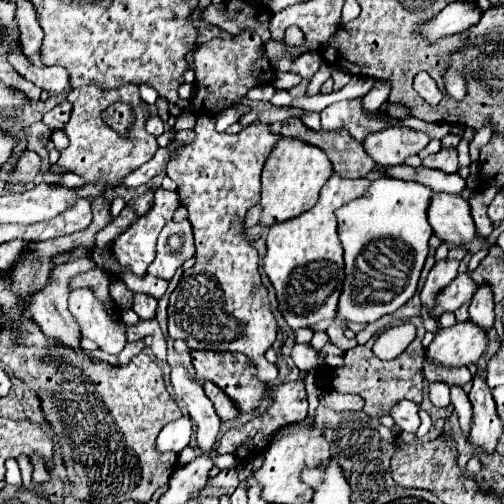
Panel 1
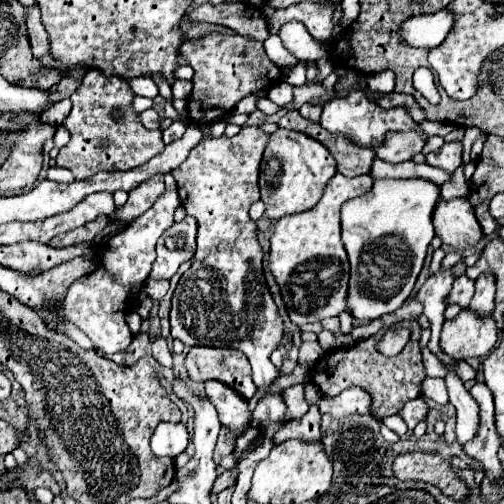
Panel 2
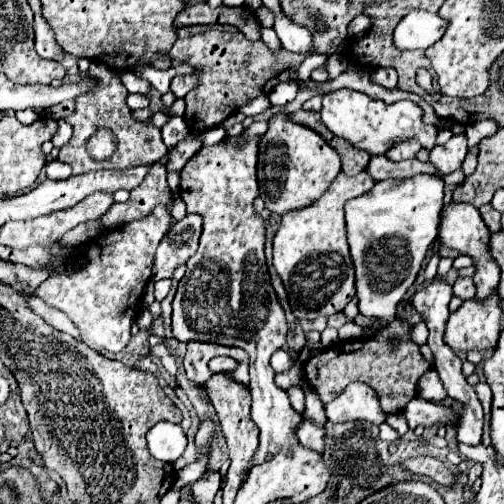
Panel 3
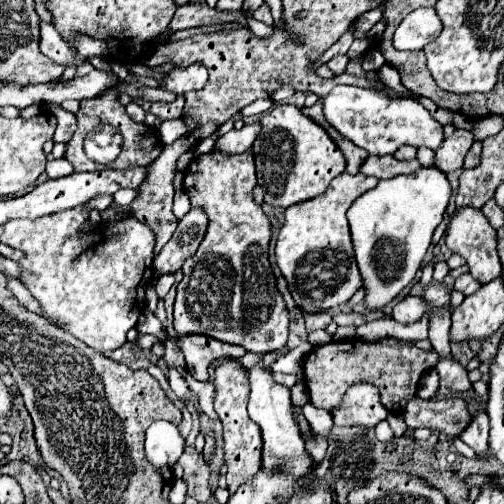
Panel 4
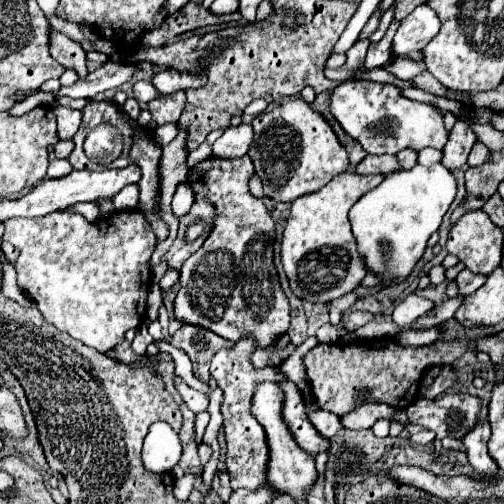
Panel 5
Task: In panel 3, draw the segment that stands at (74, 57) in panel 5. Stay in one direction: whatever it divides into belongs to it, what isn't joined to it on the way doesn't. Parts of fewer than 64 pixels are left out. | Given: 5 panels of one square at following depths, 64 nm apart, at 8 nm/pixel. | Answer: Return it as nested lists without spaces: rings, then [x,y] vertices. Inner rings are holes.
[[[34,14],[34,44],[36,44],[36,52],[42,58],[56,58],[60,56],[60,46],[56,44],[52,30],[48,28],[48,22],[42,18],[42,14]]]

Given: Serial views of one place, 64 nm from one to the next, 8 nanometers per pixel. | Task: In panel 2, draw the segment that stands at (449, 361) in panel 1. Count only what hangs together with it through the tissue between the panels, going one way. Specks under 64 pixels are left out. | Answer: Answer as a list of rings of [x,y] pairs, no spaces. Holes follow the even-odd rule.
[[[460,310],[452,322],[444,322],[440,334],[440,350],[452,360],[468,360],[486,356],[498,340],[496,322],[480,320],[470,310]]]

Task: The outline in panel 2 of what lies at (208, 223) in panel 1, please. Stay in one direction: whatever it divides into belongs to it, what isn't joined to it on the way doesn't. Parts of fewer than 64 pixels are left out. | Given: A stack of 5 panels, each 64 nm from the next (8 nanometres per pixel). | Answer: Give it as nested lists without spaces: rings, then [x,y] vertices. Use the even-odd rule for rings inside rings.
[[[200,126],[200,130],[204,134],[202,140],[190,150],[188,158],[172,170],[172,176],[178,184],[180,202],[198,223],[197,248],[192,258],[190,274],[182,274],[178,288],[172,296],[172,338],[182,340],[186,346],[236,348],[244,352],[251,364],[253,382],[260,388],[272,384],[272,380],[278,378],[278,368],[270,362],[270,352],[278,348],[284,328],[278,308],[262,276],[262,248],[256,240],[256,222],[252,222],[248,216],[248,208],[256,200],[260,200],[258,168],[270,136],[262,132],[258,126],[244,126],[232,138],[210,136],[210,126]]]

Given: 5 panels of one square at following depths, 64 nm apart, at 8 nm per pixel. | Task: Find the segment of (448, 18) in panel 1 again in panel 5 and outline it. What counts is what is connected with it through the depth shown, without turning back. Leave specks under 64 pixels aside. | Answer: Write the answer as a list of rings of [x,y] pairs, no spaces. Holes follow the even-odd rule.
[[[422,4],[400,22],[392,42],[392,50],[400,56],[414,50],[422,50],[438,32],[440,20],[436,12],[428,4]]]

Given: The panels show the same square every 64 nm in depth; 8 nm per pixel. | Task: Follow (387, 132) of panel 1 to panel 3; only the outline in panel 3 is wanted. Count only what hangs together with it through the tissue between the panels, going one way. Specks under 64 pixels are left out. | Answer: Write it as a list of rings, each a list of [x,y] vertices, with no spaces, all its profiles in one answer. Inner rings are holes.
[[[400,140],[396,144],[392,144],[388,150],[386,150],[386,158],[394,160],[394,162],[400,162],[400,160],[408,160],[408,158],[414,158],[416,152],[422,148],[420,142],[416,140]]]

